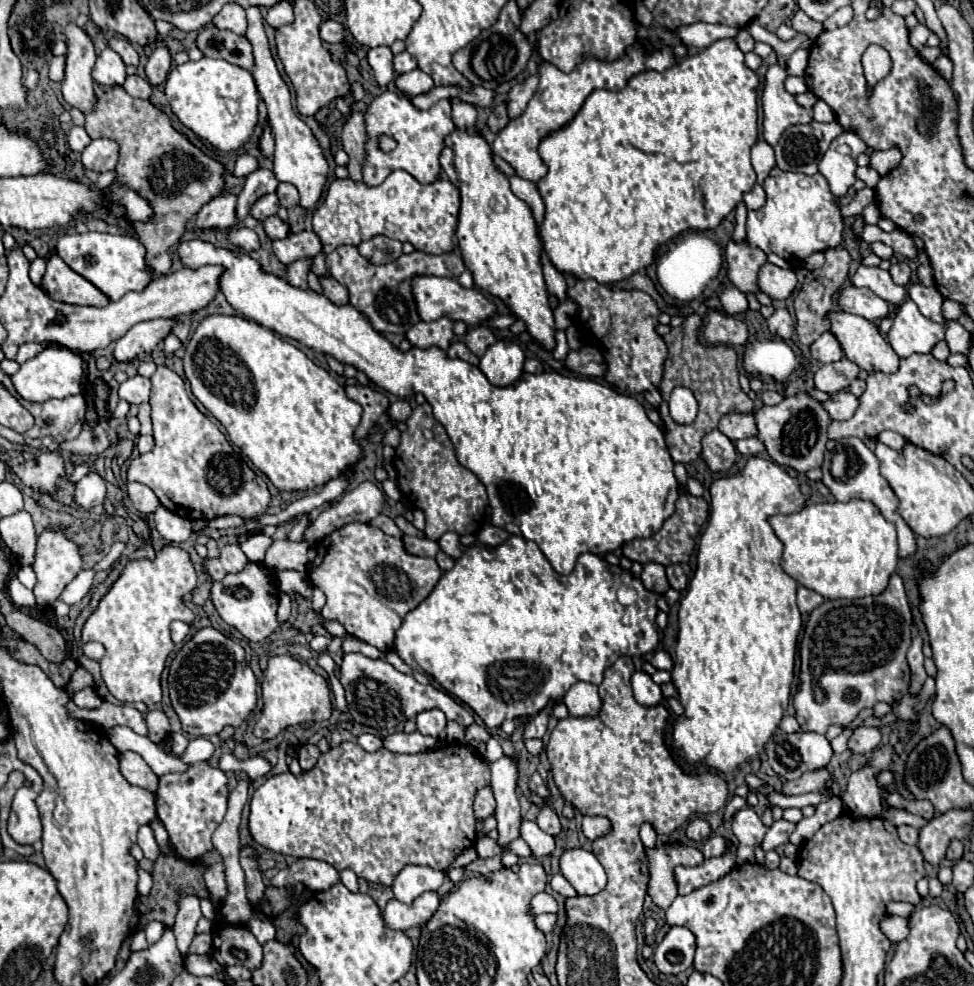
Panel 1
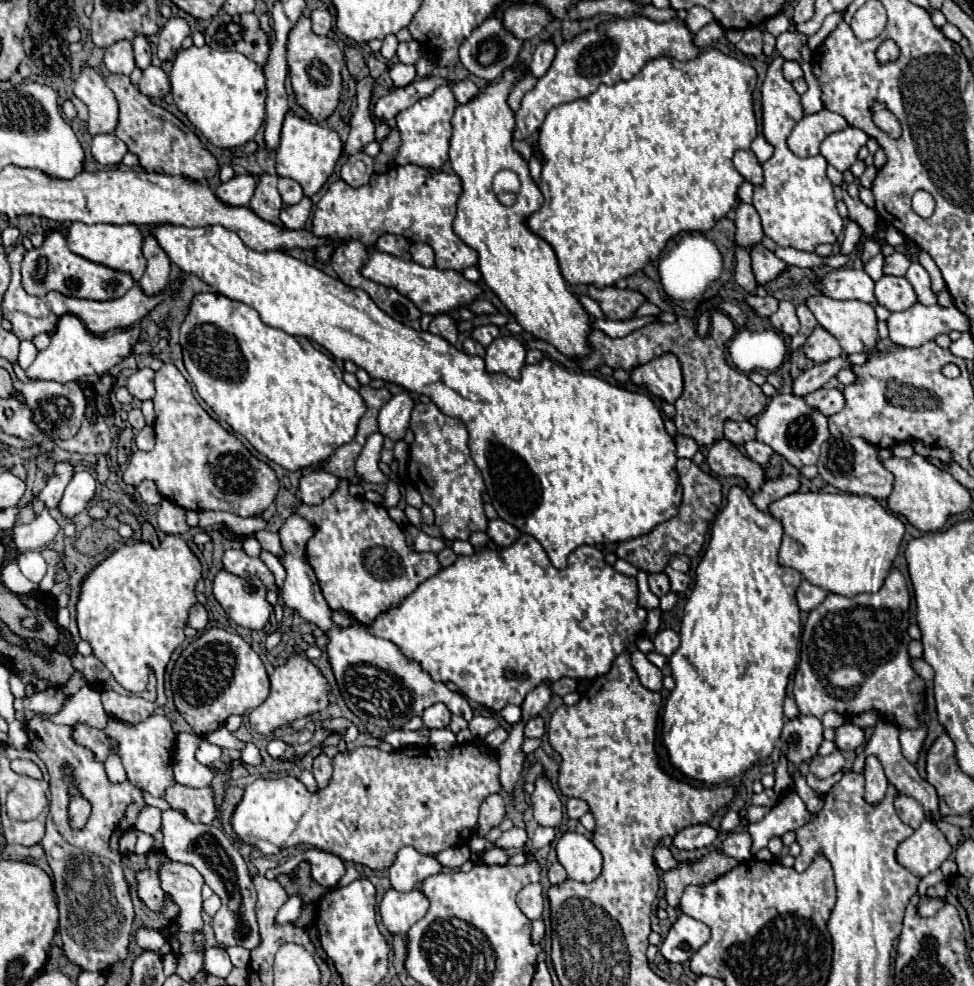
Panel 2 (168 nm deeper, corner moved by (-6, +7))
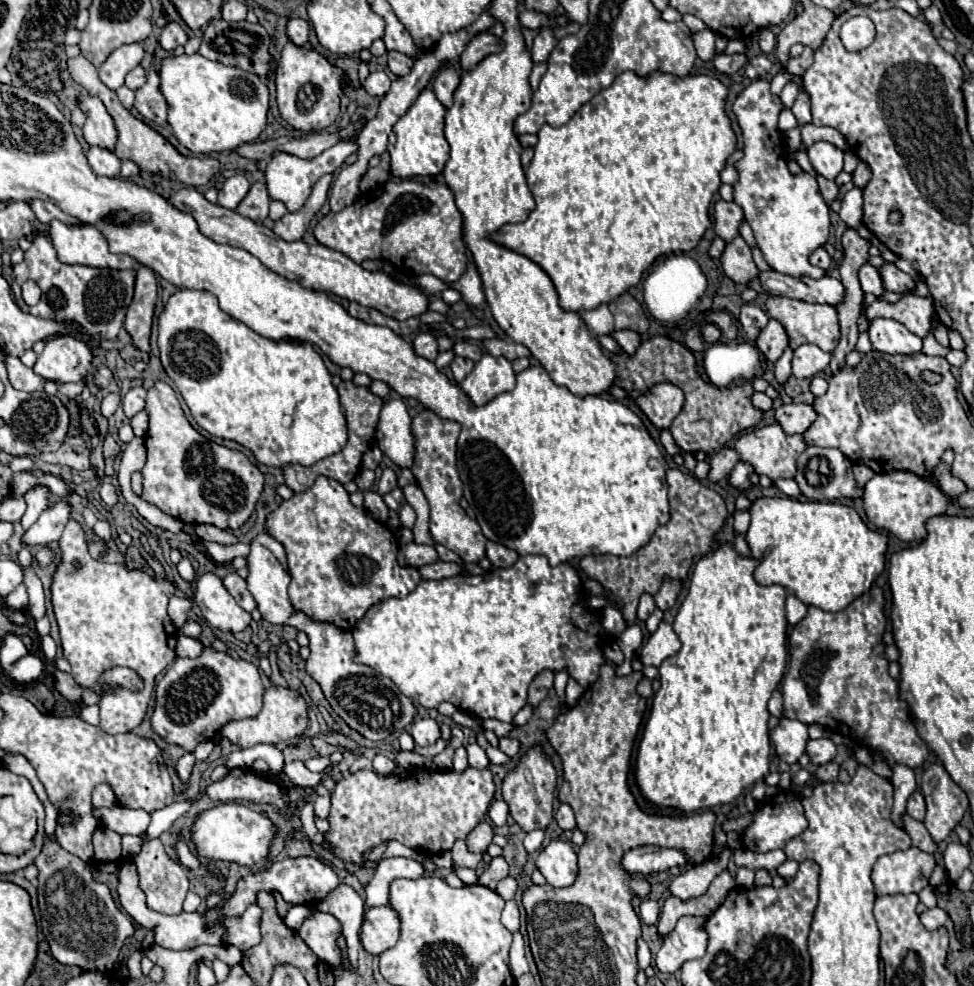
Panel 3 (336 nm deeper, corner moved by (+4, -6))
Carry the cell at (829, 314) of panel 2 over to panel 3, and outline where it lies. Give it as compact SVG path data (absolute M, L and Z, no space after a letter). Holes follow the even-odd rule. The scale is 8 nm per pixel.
M776 296L776 298L768 298L766 312L768 312L768 316L776 318L786 328L792 348L796 348L796 346L800 346L804 342L810 342L810 344L820 346L824 352L832 352L840 342L840 320L838 320L838 310L834 306L806 304L802 300Z

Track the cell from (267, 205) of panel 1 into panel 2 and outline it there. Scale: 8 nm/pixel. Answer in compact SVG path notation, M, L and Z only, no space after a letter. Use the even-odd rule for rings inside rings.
M268 173L260 175L258 185L256 185L256 191L254 191L252 199L250 199L250 209L258 217L262 217L262 219L266 219L270 223L282 225L278 221L282 199L280 199L280 193L276 189L276 183L278 183L278 175L268 175Z

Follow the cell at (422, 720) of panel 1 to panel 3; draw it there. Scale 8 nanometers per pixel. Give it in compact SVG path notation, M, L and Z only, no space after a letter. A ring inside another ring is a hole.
M420 718L412 724L410 734L418 746L430 746L440 738L440 726L432 718Z

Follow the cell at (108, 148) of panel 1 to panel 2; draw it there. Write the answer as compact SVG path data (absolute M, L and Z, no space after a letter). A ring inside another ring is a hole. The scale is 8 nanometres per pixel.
M96 135L92 139L92 155L102 165L118 165L126 155L126 143L120 141L116 135Z

